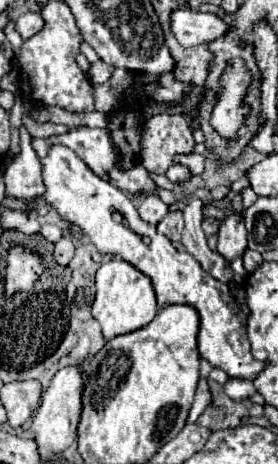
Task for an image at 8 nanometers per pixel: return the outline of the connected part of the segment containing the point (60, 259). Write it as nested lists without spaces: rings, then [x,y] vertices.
[[[62,238],[56,242],[56,250],[54,250],[54,258],[58,264],[66,266],[74,256],[74,244],[70,238]]]

